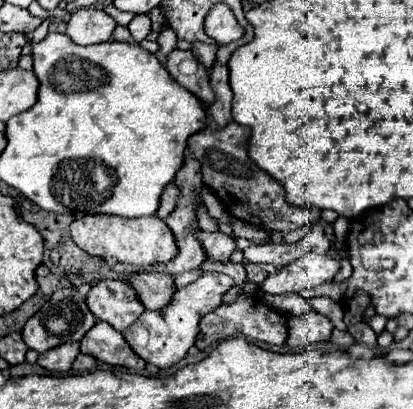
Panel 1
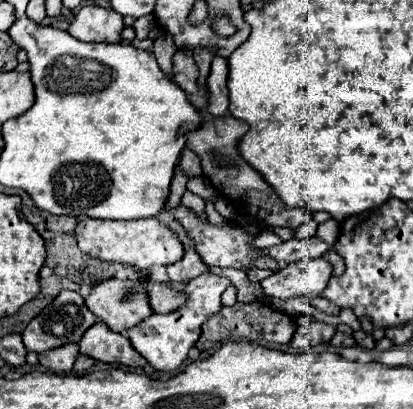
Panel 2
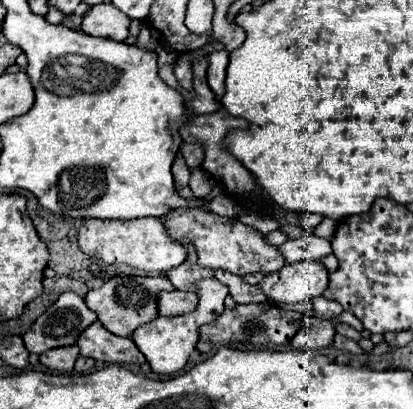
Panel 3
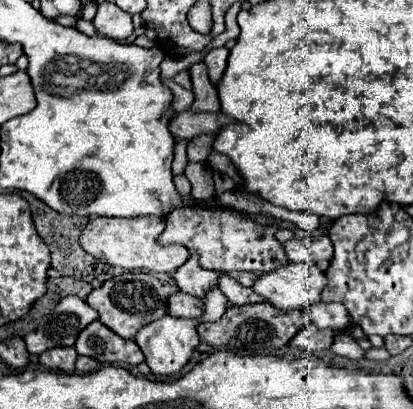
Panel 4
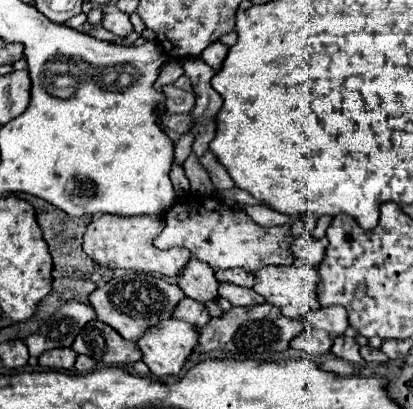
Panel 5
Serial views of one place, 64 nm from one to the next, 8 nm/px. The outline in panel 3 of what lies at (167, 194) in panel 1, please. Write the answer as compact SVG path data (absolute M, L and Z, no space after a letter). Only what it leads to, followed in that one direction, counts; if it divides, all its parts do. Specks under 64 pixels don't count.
M178 152L174 164L172 164L172 174L174 174L174 182L176 186L184 186L188 184L188 178L190 178L190 172L188 172L188 166L184 162L184 156Z

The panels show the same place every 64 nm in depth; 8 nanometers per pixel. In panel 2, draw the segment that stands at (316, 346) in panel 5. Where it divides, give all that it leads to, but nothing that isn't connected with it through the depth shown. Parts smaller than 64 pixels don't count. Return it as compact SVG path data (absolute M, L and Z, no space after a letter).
M302 316L300 318L300 326L296 330L296 336L292 338L290 346L298 348L298 350L306 350L306 348L314 348L318 344L330 342L330 338L334 336L336 328L326 324L326 322L318 322L314 318Z

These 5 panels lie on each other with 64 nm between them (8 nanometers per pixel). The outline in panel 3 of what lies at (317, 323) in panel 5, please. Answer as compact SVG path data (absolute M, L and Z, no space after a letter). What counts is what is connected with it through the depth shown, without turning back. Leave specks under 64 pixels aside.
M318 296L316 300L312 300L312 304L314 304L314 310L316 310L316 318L326 320L326 322L330 322L336 316L340 316L342 310L344 310L340 304L336 304L332 300L324 300L322 296Z

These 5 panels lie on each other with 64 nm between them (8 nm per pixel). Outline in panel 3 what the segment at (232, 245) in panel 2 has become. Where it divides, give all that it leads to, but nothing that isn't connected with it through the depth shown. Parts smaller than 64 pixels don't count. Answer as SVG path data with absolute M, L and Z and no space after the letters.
M178 208L168 212L164 228L172 240L180 244L192 244L196 248L198 264L202 268L212 270L220 268L232 274L248 274L248 272L272 274L286 264L286 260L278 252L278 246L266 242L266 234L254 230L252 226L242 224L236 218L224 218L202 208Z

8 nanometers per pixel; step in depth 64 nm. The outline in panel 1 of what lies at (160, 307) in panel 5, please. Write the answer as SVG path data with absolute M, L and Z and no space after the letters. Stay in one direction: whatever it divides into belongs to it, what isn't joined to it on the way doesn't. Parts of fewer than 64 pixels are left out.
M102 280L94 284L86 296L86 304L98 320L108 322L118 332L132 326L146 310L132 284L124 280Z

